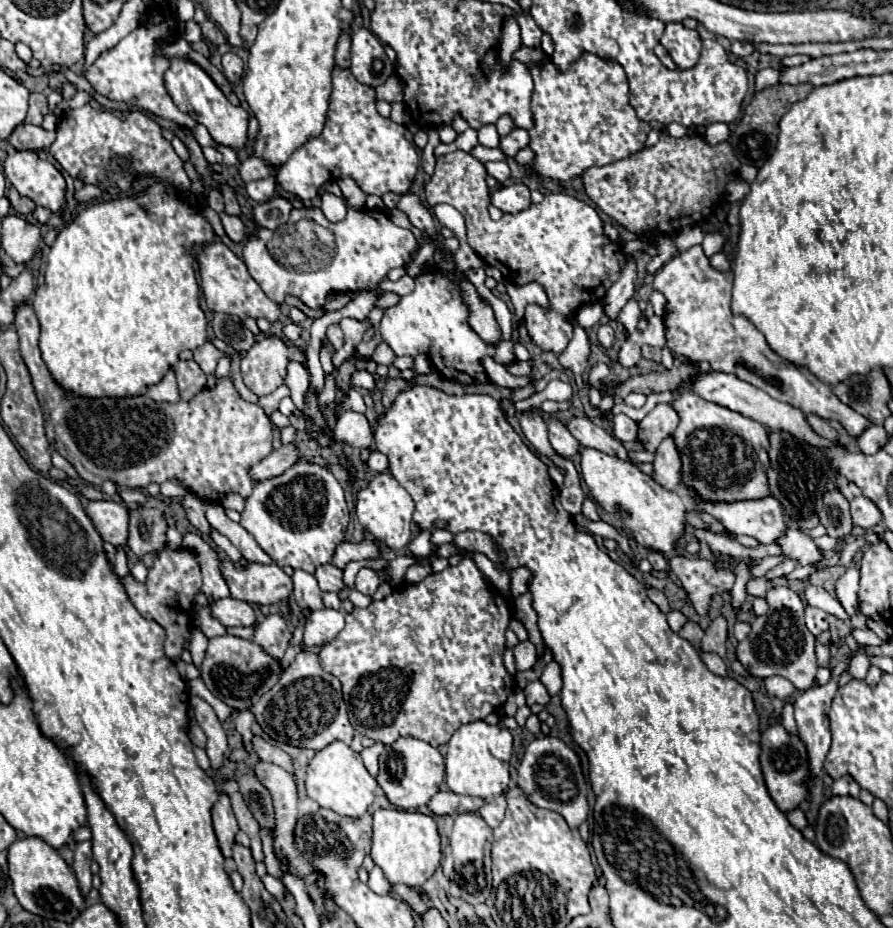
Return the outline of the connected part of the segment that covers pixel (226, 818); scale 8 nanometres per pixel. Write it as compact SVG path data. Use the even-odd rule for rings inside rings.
M220 793L218 801L212 807L212 823L218 837L218 845L222 849L224 857L232 857L232 845L235 843L235 836L238 833L238 823L232 813L230 797L226 793Z

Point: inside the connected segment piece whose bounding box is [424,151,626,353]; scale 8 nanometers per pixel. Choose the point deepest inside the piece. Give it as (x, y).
(560, 243)

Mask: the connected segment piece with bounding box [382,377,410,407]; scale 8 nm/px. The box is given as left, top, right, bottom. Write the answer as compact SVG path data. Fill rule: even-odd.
M390 377L384 379L384 389L382 389L382 403L384 403L384 407L390 407L394 397L400 391L408 389L408 387L410 387L410 383L406 383L404 379L390 379Z

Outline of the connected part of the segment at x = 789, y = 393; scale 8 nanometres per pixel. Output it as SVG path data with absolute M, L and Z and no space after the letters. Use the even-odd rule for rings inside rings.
M694 245L682 253L678 253L676 257L672 257L672 261L668 261L654 279L654 289L660 291L668 303L666 303L666 315L664 315L664 325L666 325L666 339L668 339L668 347L672 349L674 355L684 355L690 361L708 361L712 365L714 371L724 371L724 373L732 373L748 383L752 383L754 387L766 391L770 397L790 403L792 407L800 409L804 415L818 415L822 419L836 419L840 421L840 425L848 431L850 437L858 437L866 427L870 427L872 423L856 413L854 409L850 409L848 405L844 405L832 391L830 385L822 383L820 379L816 379L808 369L804 367L796 367L788 361L784 361L782 357L778 357L766 343L764 335L746 319L746 317L734 317L730 311L730 293L732 293L732 271L720 273L716 269L710 267L708 257L704 255L700 245Z

